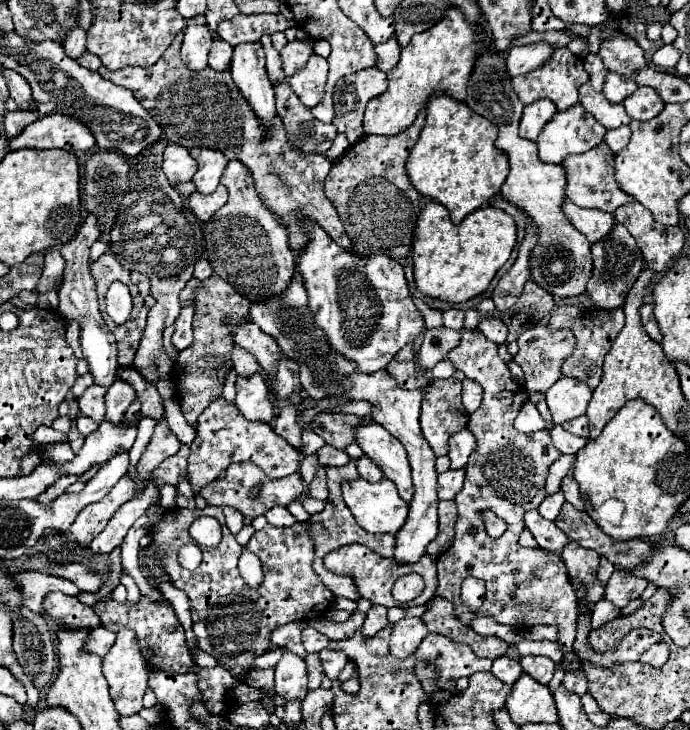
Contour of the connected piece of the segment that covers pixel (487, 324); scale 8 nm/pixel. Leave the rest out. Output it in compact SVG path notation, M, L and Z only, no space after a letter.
M482 319L480 323L480 331L494 343L504 345L506 343L506 325L500 319Z

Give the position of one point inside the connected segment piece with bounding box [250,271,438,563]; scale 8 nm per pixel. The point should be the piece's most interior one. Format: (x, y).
(324, 374)

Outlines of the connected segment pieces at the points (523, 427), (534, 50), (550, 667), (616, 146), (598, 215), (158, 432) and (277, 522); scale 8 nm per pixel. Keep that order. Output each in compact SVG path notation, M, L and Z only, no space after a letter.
M528 401L528 403L520 409L520 413L518 413L516 421L514 421L514 427L516 427L516 431L520 431L520 433L530 433L530 431L552 429L554 425L552 425L552 423L546 423L546 421L540 417L536 405Z
M540 41L540 43L532 43L526 47L512 47L506 59L508 65L508 73L516 75L524 75L528 71L534 71L538 67L542 67L554 53L554 45Z
M528 655L528 657L522 657L522 669L524 673L528 673L530 677L534 677L538 683L542 685L548 685L552 675L554 675L554 661L548 659L548 657L534 657L534 655Z
M618 127L618 129L608 129L604 135L604 143L612 149L612 151L620 151L628 145L630 141L630 127Z
M564 199L562 211L568 217L568 221L580 233L586 235L586 239L590 243L596 243L602 237L606 237L606 233L610 233L612 225L614 225L612 213L604 213L604 211L596 211L596 209L584 209L584 207L574 205L570 199Z
M166 419L158 421L154 435L146 447L146 451L142 453L142 459L138 463L138 475L142 479L146 479L164 459L176 455L180 449L180 441L176 439L176 435L168 429Z
M282 505L272 507L264 517L266 517L268 523L274 525L274 527L290 527L290 525L296 523L296 519L292 517L292 513L290 513L286 507L282 507Z

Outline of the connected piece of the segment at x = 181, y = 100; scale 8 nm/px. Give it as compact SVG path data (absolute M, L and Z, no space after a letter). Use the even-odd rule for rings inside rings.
M180 31L174 37L172 45L152 67L124 67L112 73L102 65L98 73L104 79L130 89L142 103L142 107L160 123L164 135L168 137L168 143L176 143L186 149L208 147L224 153L226 159L242 161L254 175L256 191L260 193L264 205L284 223L288 231L288 245L294 253L300 253L308 243L308 235L298 225L300 217L314 221L332 237L332 241L336 241L346 251L356 253L334 205L324 197L324 179L328 177L332 167L326 155L304 157L302 153L290 149L280 117L274 117L268 127L264 127L256 119L256 113L252 111L248 101L236 89L228 69L188 69L180 57L182 39L184 33Z

